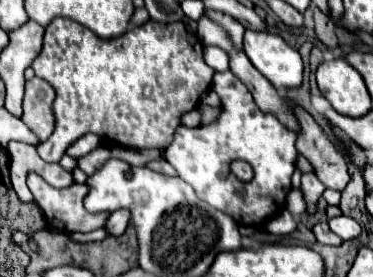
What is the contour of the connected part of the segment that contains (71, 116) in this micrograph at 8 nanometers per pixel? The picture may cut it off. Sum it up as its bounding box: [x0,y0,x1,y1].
[31,17,215,163]

